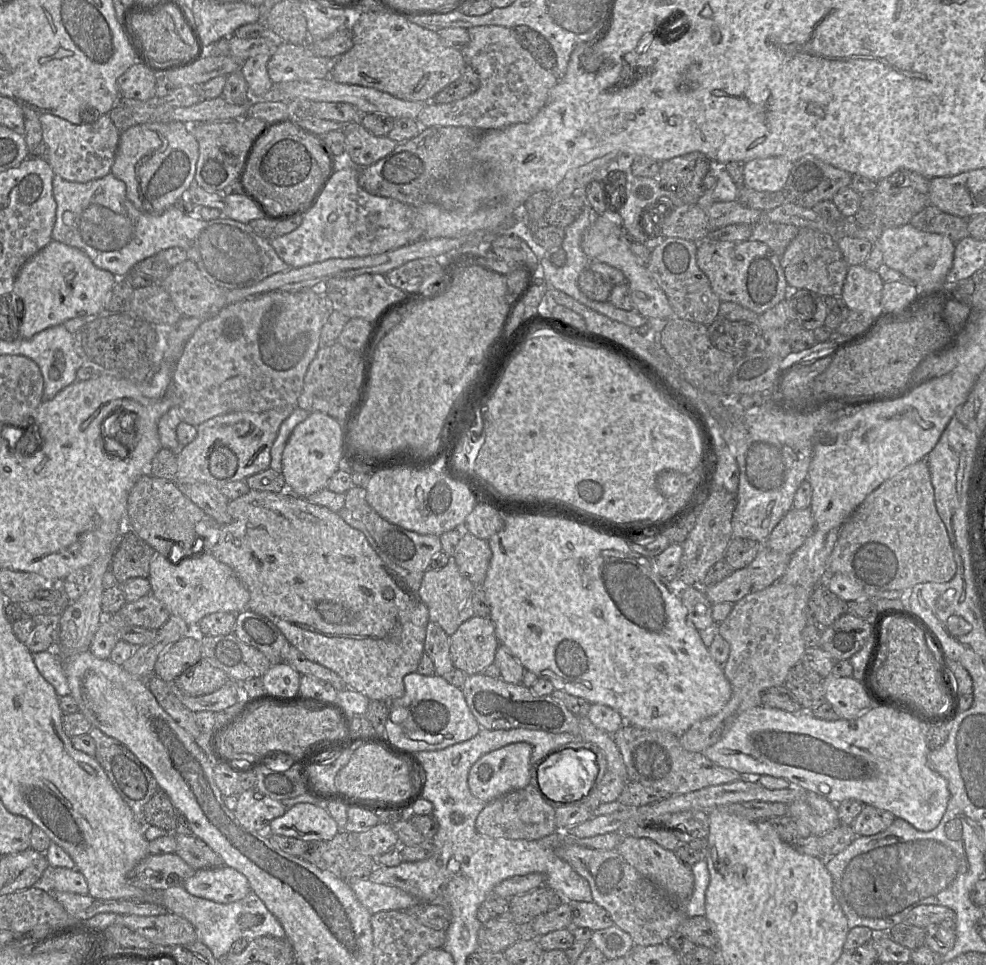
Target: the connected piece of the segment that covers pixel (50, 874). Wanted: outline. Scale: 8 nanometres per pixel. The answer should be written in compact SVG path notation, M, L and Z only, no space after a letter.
M48 866L34 887L40 887L48 892L63 891L80 895L88 895L89 892L85 877L75 868Z

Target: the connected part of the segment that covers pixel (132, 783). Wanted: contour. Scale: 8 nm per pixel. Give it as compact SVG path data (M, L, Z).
M94 727L91 728L88 735L95 742L96 751L94 758L108 776L117 793L131 809L144 834L144 831L149 826L145 822L144 807L152 796L160 790L156 779L135 755L119 741L105 735Z

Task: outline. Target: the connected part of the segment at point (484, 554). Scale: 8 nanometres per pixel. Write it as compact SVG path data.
M464 532L453 555L459 572L474 585L482 585L491 560L488 541Z

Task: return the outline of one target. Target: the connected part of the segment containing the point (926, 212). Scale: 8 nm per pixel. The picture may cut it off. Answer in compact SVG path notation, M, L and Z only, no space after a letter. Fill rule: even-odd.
M932 204L917 213L910 223L921 231L945 235L954 243L969 237L968 219L943 212Z

